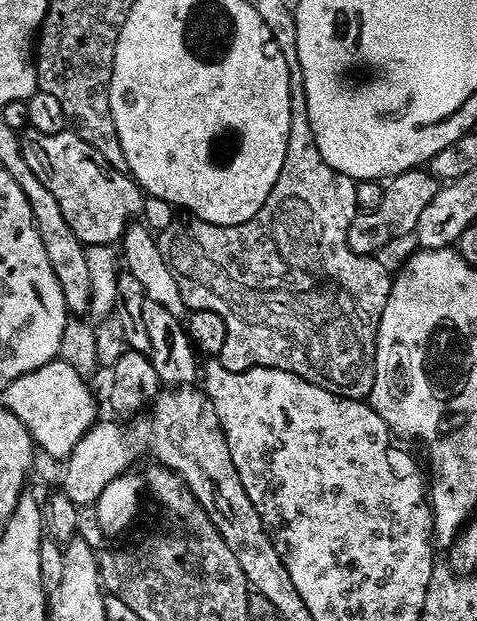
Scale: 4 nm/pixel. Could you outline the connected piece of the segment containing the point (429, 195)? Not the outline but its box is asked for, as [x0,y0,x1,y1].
[346,169,440,258]

